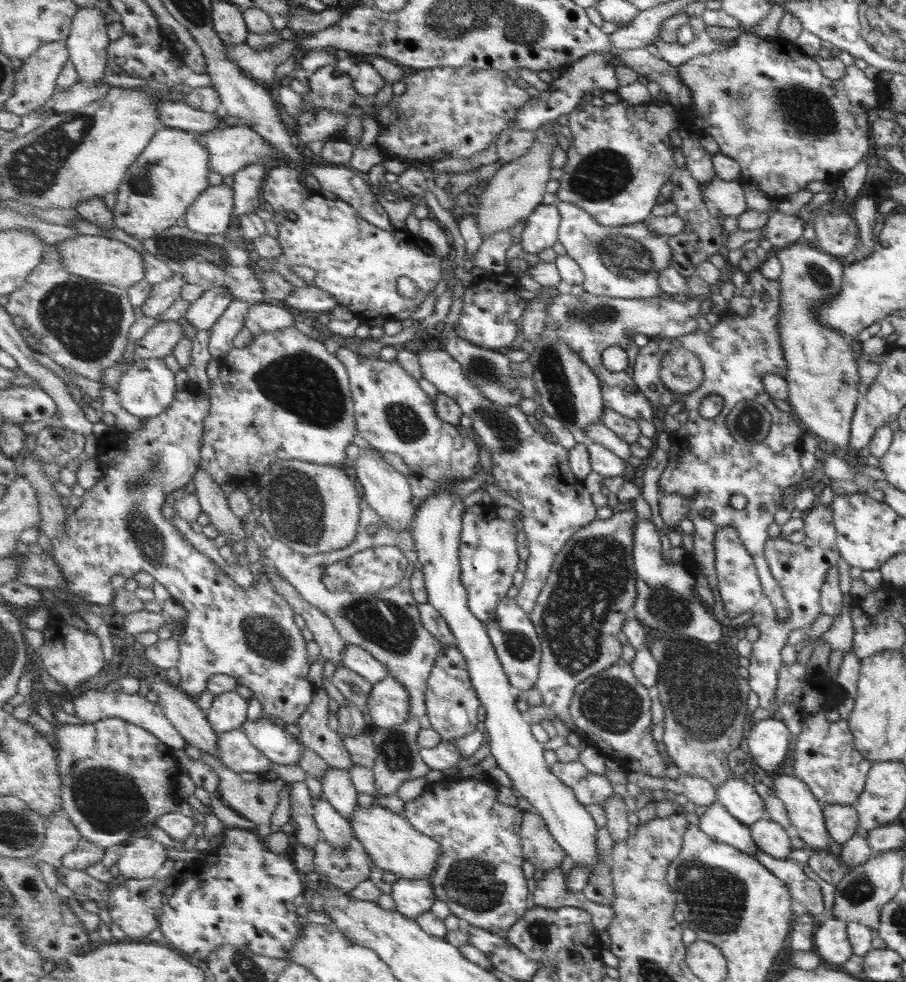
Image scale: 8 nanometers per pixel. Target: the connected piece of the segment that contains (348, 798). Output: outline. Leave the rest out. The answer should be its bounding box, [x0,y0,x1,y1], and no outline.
[322,766,360,822]

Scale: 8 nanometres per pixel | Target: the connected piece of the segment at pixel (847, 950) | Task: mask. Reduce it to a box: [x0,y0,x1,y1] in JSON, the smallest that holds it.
[814,916,853,965]

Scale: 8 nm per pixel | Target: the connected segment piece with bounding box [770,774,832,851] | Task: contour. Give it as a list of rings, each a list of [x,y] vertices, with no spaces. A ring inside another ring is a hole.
[[[783,774],[771,777],[772,789],[782,800],[798,836],[808,844],[808,848],[828,851],[832,840],[825,827],[823,806],[813,792],[796,776]]]

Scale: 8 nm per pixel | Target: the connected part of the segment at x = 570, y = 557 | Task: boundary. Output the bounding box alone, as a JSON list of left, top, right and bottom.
[531,509,638,731]

